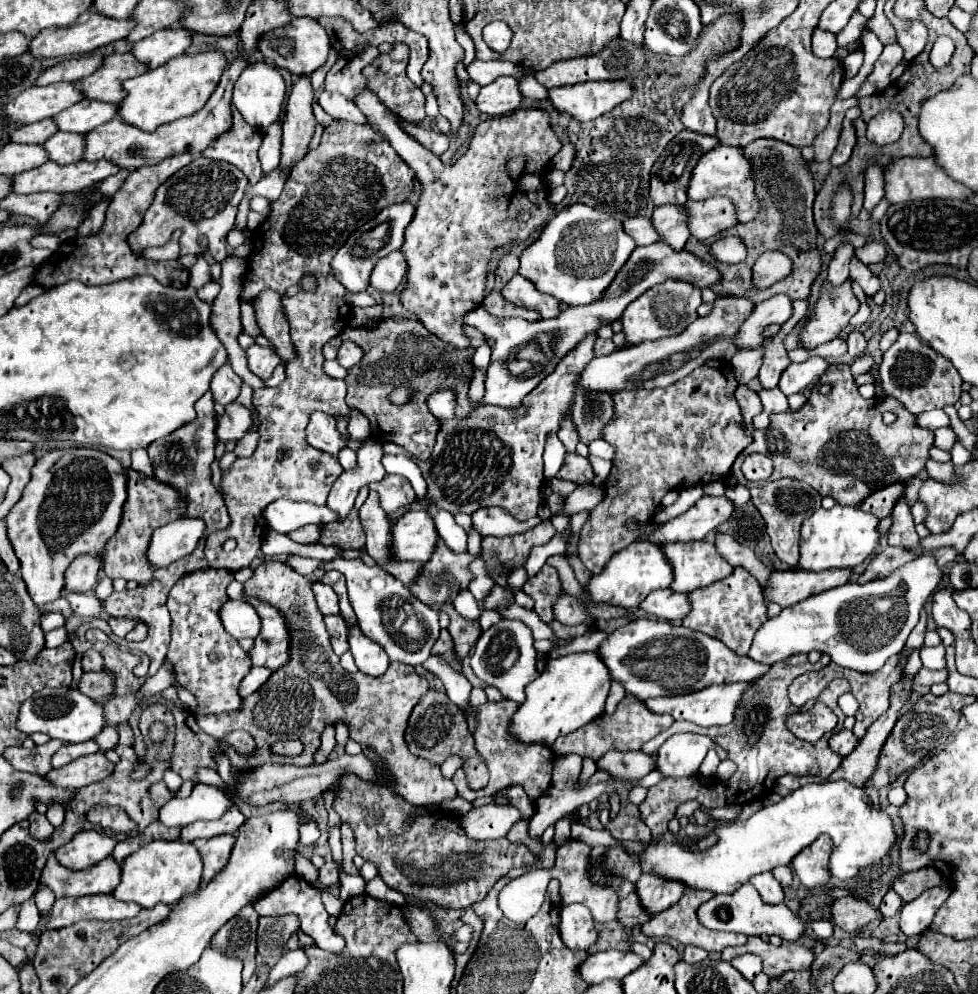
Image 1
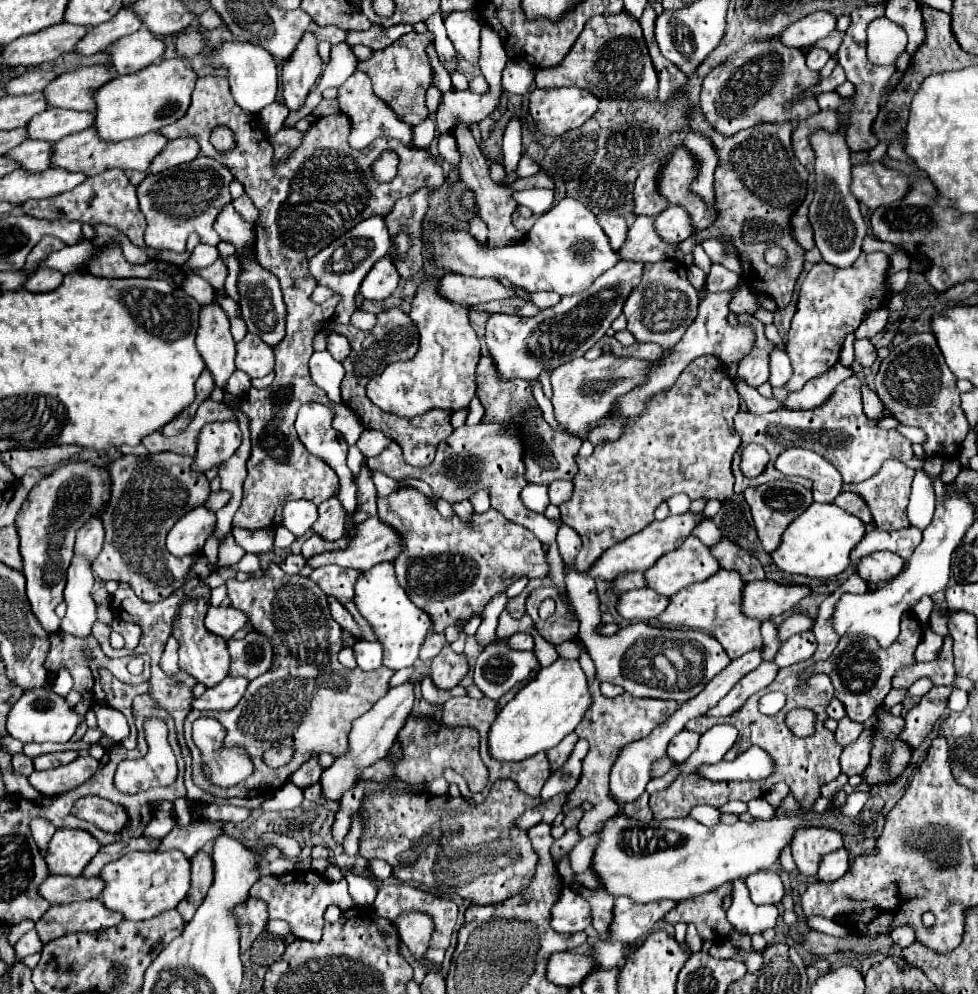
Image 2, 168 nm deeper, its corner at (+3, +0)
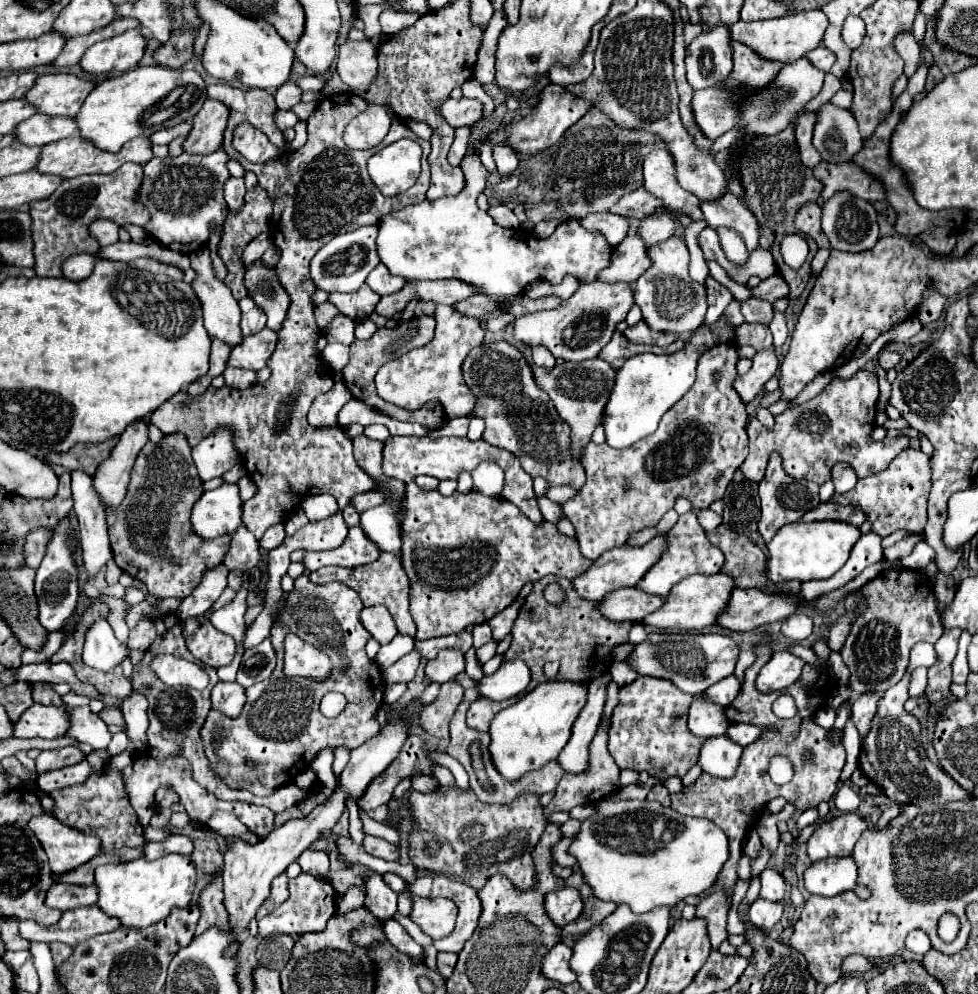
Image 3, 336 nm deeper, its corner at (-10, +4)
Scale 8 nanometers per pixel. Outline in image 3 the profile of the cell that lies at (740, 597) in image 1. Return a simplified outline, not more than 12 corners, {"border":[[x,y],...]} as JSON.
{"border":[[695,574],[643,618],[683,632],[715,624],[729,602],[727,574]]}

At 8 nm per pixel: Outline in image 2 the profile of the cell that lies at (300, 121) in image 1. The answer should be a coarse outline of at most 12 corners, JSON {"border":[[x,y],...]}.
{"border":[[306,34],[282,66],[282,96],[300,110],[322,74],[318,42]]}

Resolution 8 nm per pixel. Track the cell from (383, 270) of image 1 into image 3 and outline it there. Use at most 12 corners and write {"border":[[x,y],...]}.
{"border":[[383,264],[367,276],[379,296],[399,292],[405,280],[391,276]]}

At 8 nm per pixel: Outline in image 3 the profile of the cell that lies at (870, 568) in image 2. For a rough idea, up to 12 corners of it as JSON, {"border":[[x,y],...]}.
{"border":[[921,534],[899,540],[885,548],[885,558],[901,560],[909,556],[913,546],[923,540]]}

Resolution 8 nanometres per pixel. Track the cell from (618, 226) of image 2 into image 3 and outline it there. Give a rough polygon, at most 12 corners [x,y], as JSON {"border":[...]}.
{"border":[[611,212],[589,214],[585,230],[603,234],[611,246],[627,236],[627,218]]}

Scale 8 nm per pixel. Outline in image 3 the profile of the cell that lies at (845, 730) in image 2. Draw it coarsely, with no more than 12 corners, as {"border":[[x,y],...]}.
{"border":[[861,694],[853,702],[853,722],[867,734],[881,694]]}

